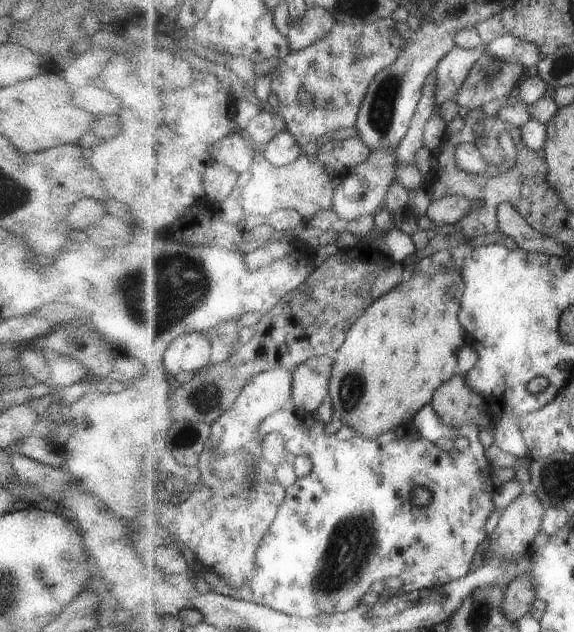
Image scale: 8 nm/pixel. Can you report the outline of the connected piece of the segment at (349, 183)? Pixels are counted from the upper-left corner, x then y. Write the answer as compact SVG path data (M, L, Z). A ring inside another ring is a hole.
M388 149L375 150L374 153L358 166L353 166L347 174L338 191L334 195L334 210L344 220L351 221L361 215L375 215L380 205L386 201L390 187L394 183L397 156Z

